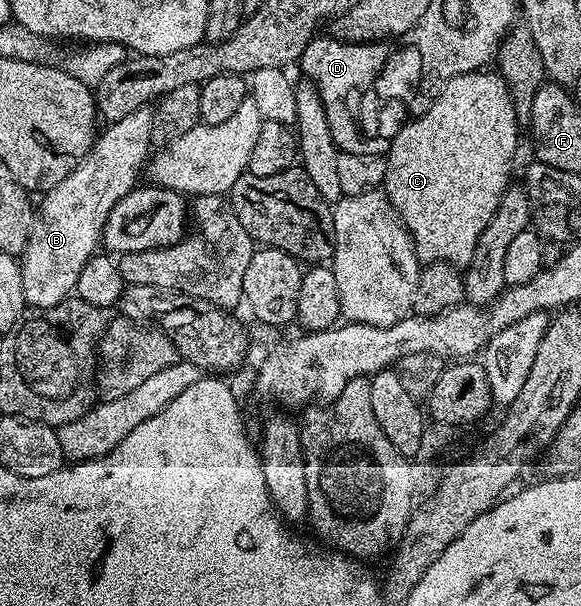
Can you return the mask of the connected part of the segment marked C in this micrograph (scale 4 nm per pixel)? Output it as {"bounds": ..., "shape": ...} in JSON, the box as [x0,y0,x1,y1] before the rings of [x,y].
{"bounds":[383,70,519,270],"shape":[[[478,70],[451,77],[446,82],[442,92],[433,98],[430,109],[426,113],[410,119],[410,124],[403,125],[389,140],[389,150],[385,156],[387,174],[385,175],[383,191],[388,196],[389,201],[393,203],[393,209],[397,211],[397,217],[400,218],[401,223],[409,231],[409,237],[413,239],[413,245],[415,246],[415,254],[422,265],[451,264],[458,270],[468,268],[475,250],[475,242],[479,242],[479,234],[483,234],[483,230],[487,230],[487,222],[491,222],[491,218],[503,198],[505,189],[510,187],[509,171],[513,168],[513,155],[517,152],[517,123],[519,123],[519,118],[502,77],[496,71],[487,71],[489,70]]]}

